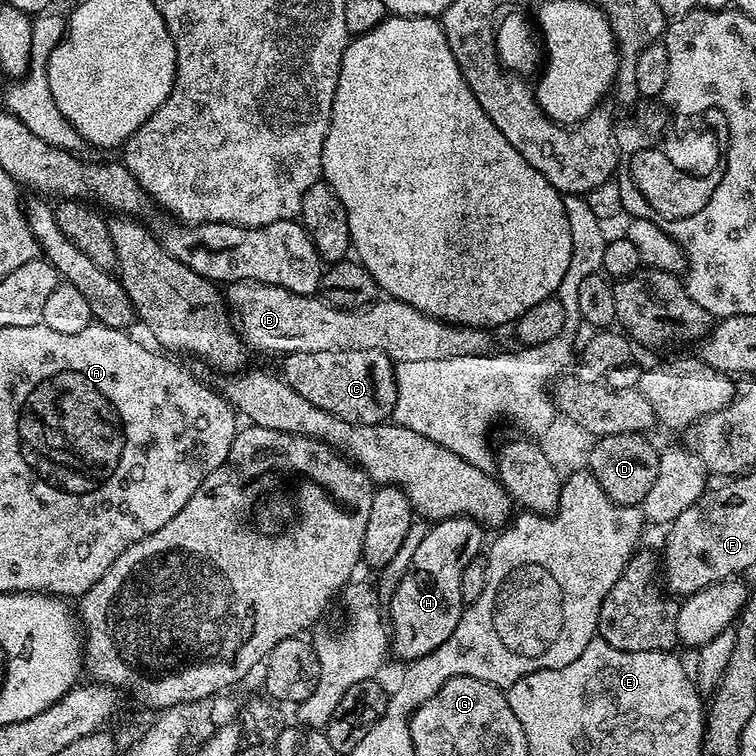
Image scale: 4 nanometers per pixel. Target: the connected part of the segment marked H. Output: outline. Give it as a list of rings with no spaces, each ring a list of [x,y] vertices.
[[[469,516],[437,520],[429,527],[426,538],[418,545],[418,551],[411,559],[406,572],[402,574],[402,580],[398,582],[398,590],[394,590],[394,598],[386,606],[386,616],[390,621],[390,648],[394,654],[396,651],[398,659],[411,662],[422,658],[438,646],[442,646],[442,642],[446,642],[450,634],[454,634],[454,626],[458,626],[460,616],[466,607],[462,574],[466,566],[470,566],[470,562],[485,551],[484,535],[486,535],[484,525],[470,519]]]

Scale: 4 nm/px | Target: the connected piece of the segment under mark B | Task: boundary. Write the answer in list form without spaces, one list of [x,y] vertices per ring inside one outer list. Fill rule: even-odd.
[[[233,280],[226,288],[226,303],[231,315],[234,317],[235,323],[238,325],[238,331],[245,345],[249,349],[258,348],[266,352],[287,354],[290,352],[317,352],[318,350],[382,350],[382,354],[389,356],[396,364],[401,364],[402,362],[426,362],[426,358],[487,356],[494,348],[494,345],[492,345],[493,333],[487,328],[471,328],[470,326],[462,326],[461,324],[447,324],[444,320],[436,320],[432,316],[422,314],[422,310],[414,310],[414,306],[406,306],[406,302],[398,302],[391,298],[378,298],[373,304],[367,304],[361,308],[336,308],[319,295],[303,296],[302,294],[294,294],[290,290],[282,290],[282,286],[278,286],[277,284],[259,284],[253,280]]]

